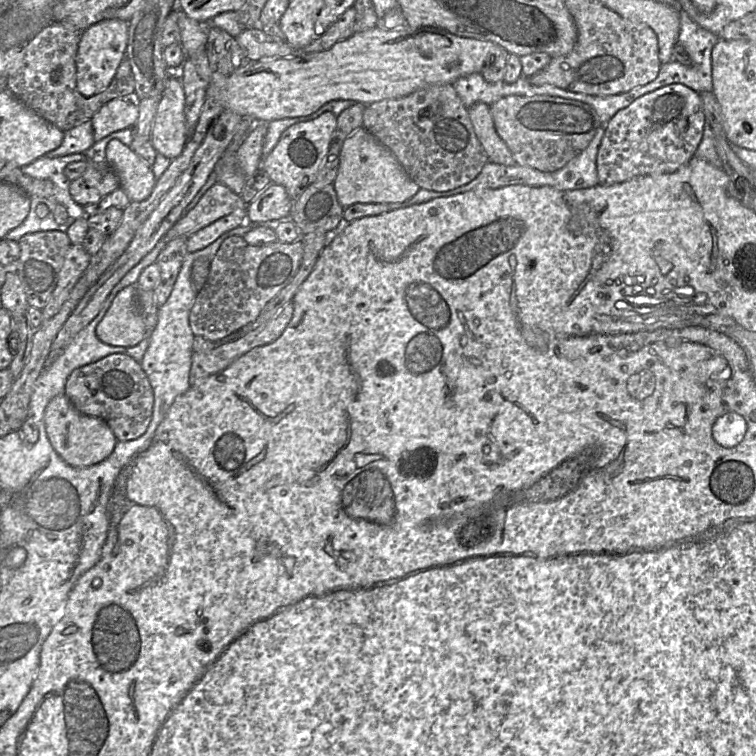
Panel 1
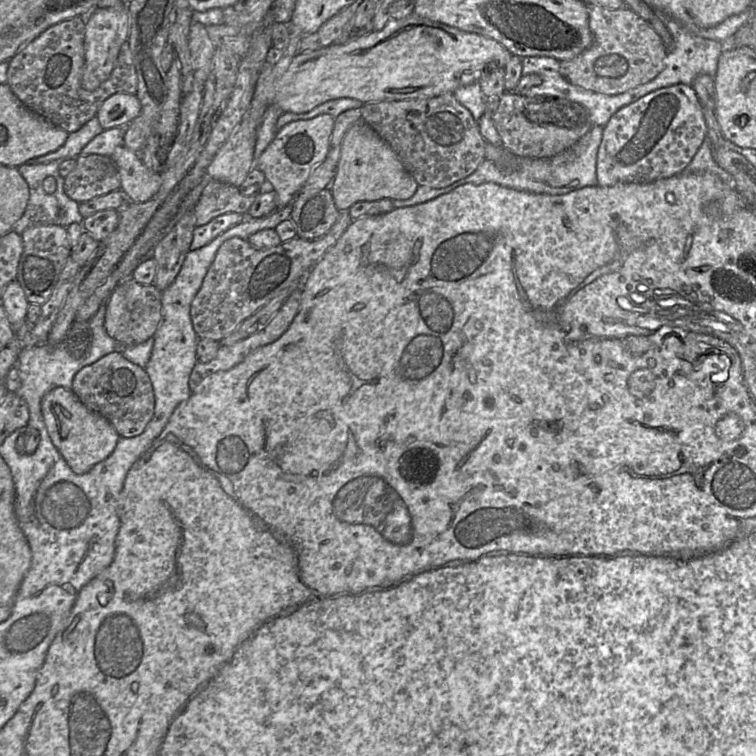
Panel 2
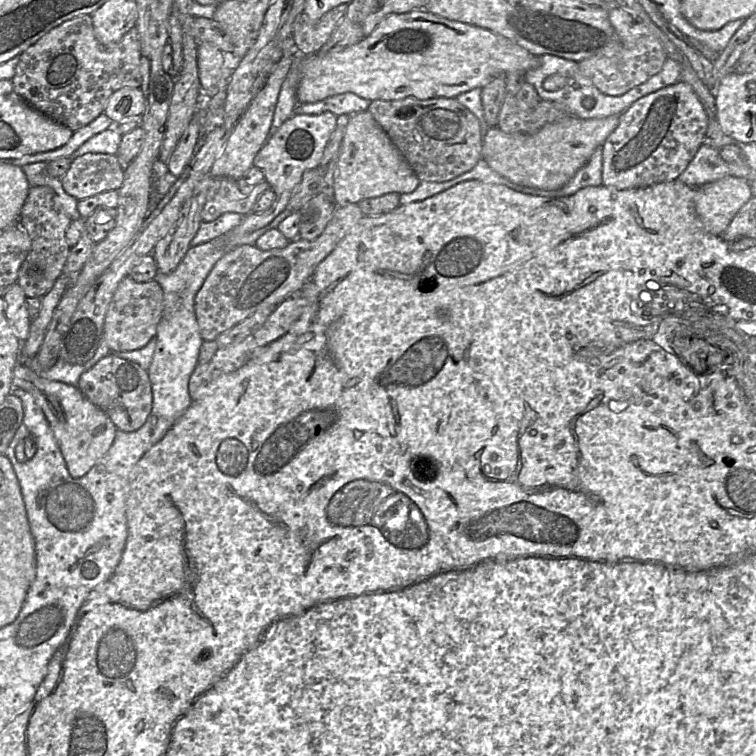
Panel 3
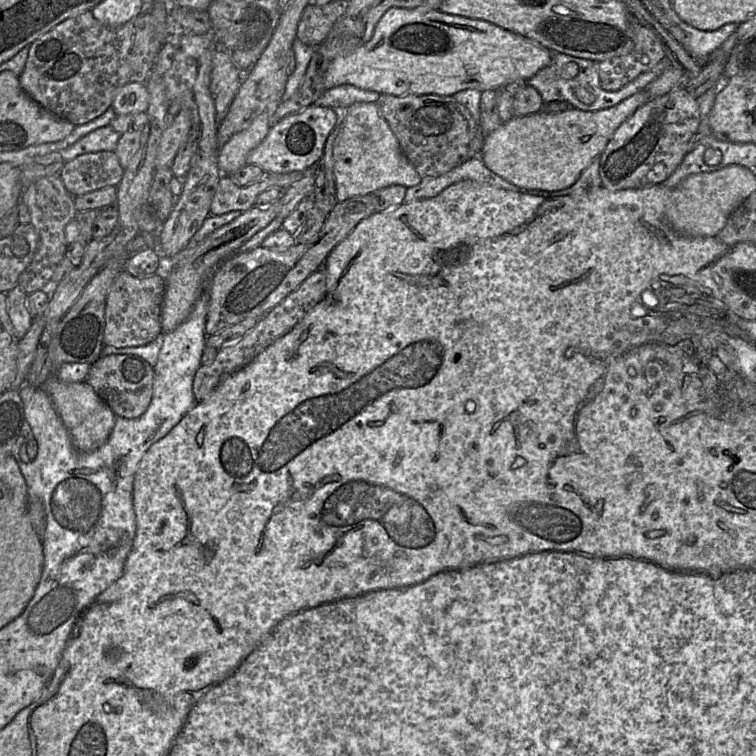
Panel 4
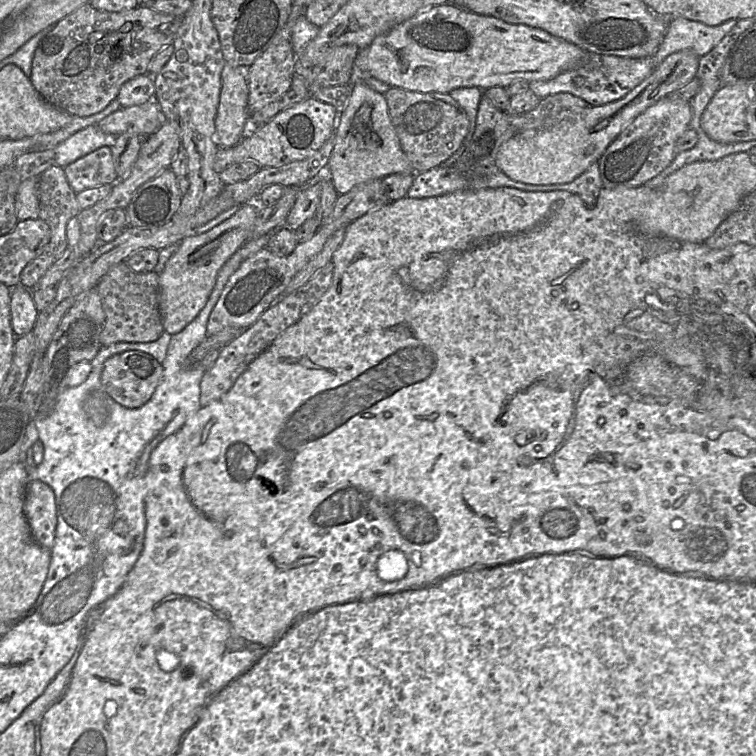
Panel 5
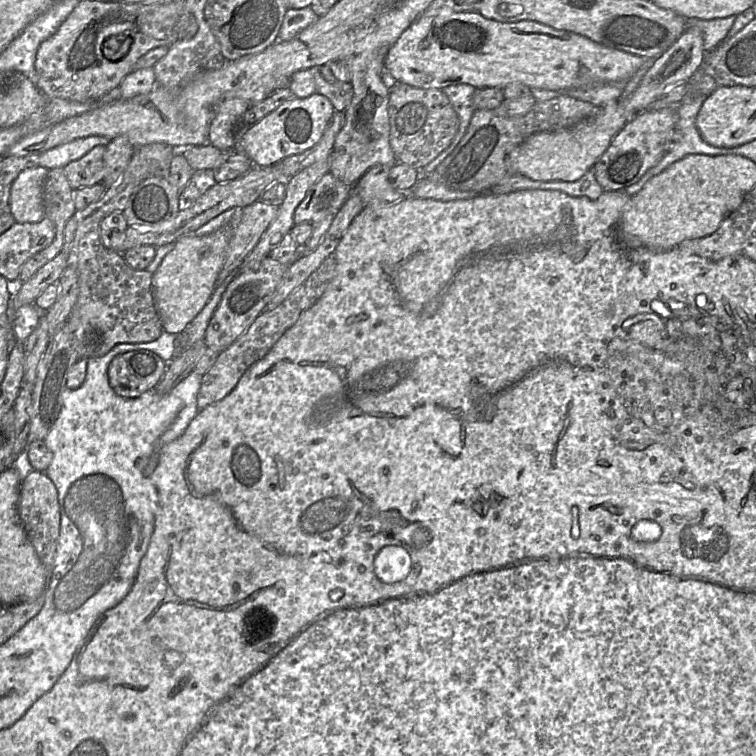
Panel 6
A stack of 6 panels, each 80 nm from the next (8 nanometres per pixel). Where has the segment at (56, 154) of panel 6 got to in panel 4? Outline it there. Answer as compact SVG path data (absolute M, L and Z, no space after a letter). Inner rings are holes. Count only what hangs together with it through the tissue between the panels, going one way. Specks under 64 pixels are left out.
M110 125L97 128L59 153L65 163L77 156L98 151L115 151L121 133Z

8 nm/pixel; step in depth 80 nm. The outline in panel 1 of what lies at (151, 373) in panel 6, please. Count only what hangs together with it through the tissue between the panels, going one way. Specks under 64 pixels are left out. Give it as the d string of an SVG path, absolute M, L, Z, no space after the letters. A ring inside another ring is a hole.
M114 353L74 369L67 378L64 394L80 413L103 419L118 441L137 439L151 421L152 387L140 363L125 353Z

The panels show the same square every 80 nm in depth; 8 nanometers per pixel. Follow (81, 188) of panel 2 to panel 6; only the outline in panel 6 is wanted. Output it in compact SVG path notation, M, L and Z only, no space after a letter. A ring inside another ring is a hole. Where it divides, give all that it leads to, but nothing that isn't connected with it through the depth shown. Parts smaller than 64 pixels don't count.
M103 145L95 146L78 160L63 167L73 190L102 183L105 175L105 149Z

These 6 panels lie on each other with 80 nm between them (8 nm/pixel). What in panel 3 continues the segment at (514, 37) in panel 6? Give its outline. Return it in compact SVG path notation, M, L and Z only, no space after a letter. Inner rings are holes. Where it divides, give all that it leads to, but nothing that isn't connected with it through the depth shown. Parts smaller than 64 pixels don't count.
M415 9L407 13L392 13L387 15L373 30L373 32L364 37L360 42L352 46L346 47L338 52L327 54L312 54L301 59L301 74L296 90L298 104L315 103L330 96L351 92L357 96L373 101L373 100L401 100L407 97L415 97L425 100L435 97L456 98L459 94L469 91L473 88L483 88L492 80L500 75L506 75L513 71L523 71L524 73L538 64L538 57L531 54L526 49L515 44L511 40L494 33L488 29L474 26L471 24L449 20L433 14L425 9Z

